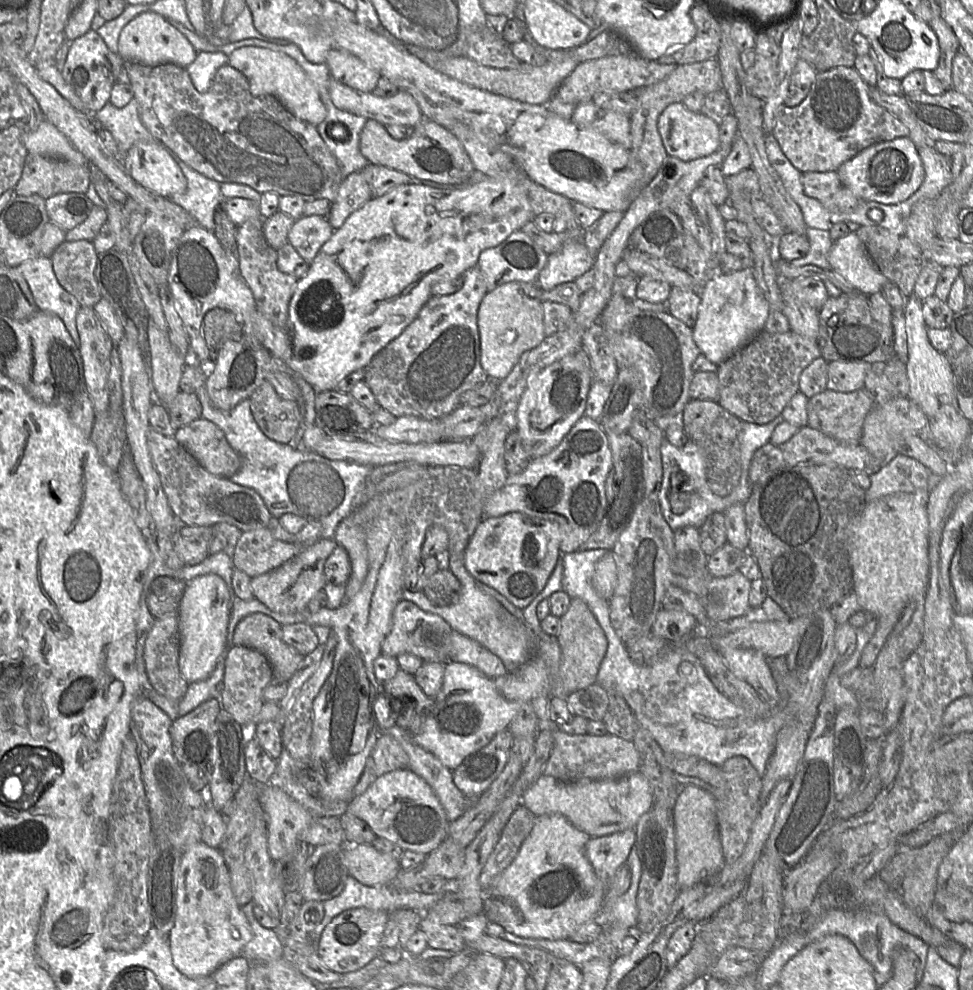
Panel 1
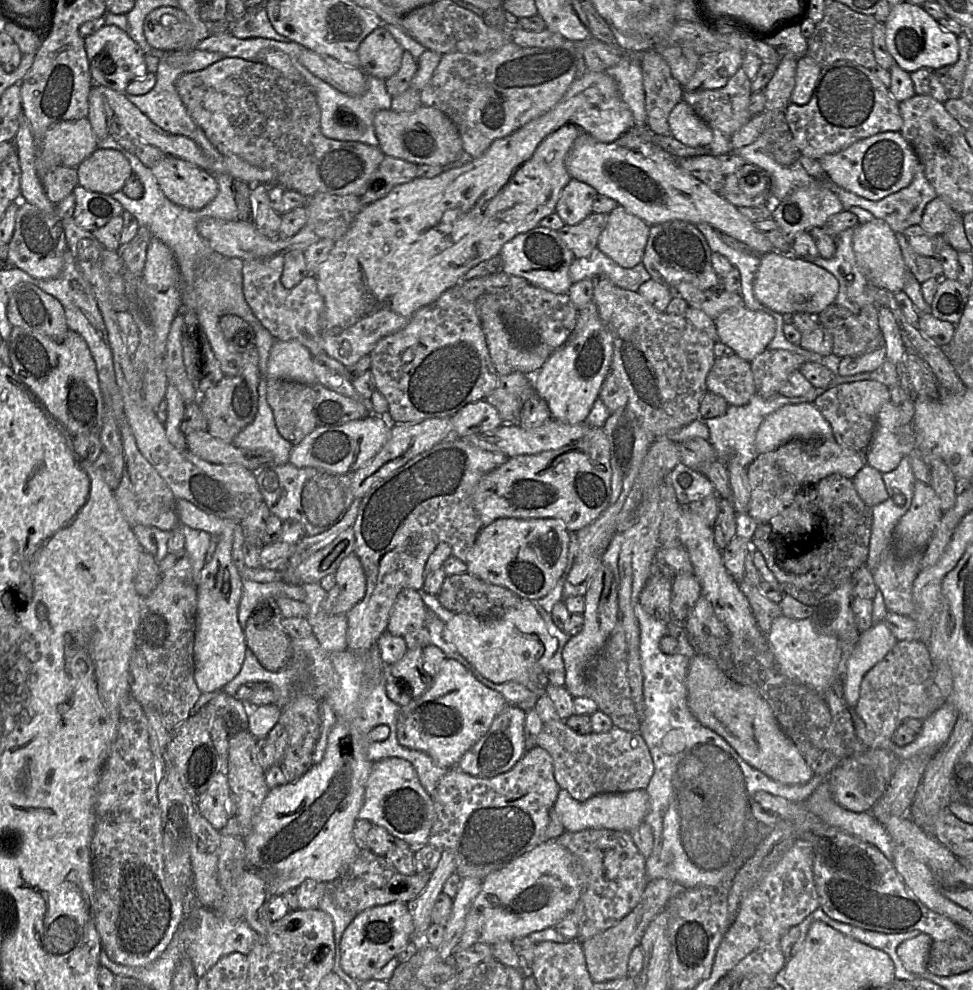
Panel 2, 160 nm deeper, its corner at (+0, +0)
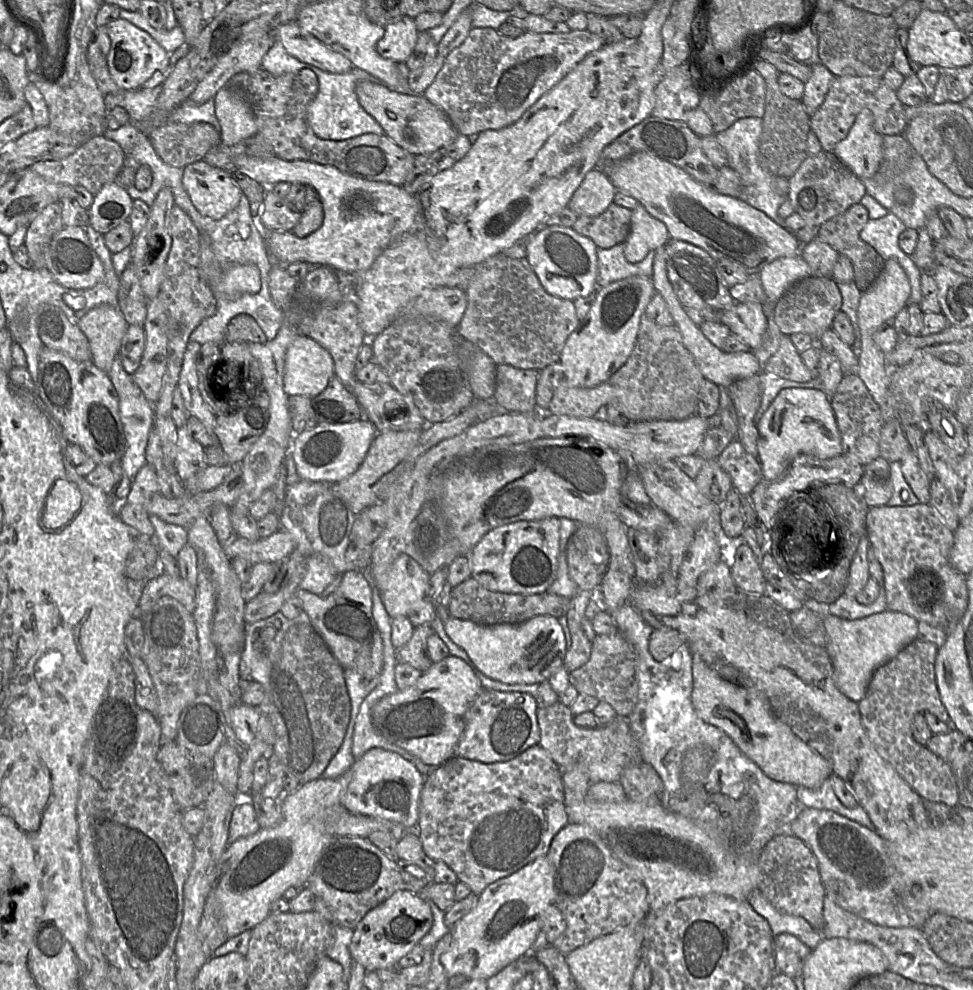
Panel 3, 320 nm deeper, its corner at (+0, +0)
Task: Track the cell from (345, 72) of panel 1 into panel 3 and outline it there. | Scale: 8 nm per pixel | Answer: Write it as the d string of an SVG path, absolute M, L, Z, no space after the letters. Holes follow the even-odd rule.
M402 16L384 25L384 35L376 44L377 53L397 64L405 63L417 42L419 31L414 18Z

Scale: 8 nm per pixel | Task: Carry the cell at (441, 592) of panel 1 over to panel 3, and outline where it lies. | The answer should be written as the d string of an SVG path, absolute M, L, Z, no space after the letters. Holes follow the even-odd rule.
M472 576L451 590L448 611L452 617L469 620L480 625L517 624L535 616L550 615L555 618L566 616L571 598L548 592L541 594L508 594L488 590Z

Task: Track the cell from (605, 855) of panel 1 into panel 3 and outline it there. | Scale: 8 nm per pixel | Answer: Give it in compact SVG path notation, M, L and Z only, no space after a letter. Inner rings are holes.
M568 823L553 838L547 856L554 870L554 904L561 910L566 922L563 933L550 945L563 955L600 936L643 921L649 913L647 889L641 877L612 853L590 826Z

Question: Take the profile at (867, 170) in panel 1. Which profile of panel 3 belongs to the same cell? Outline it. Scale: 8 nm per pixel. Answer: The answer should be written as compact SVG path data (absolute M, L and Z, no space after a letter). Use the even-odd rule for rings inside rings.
M871 112L857 116L847 137L832 152L861 179L877 173L884 160L883 135L875 130Z

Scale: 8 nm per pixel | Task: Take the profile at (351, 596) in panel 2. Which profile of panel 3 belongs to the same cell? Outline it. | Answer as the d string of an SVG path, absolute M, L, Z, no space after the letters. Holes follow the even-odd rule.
M349 570L340 586L327 598L299 589L297 597L310 618L313 628L323 638L343 669L352 669L367 679L380 676L383 662L383 639L373 617L370 584L359 570Z

